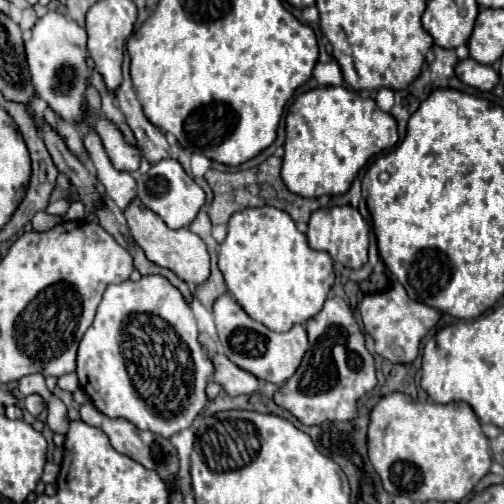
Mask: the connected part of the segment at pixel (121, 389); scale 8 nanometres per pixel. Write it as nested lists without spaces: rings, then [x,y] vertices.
[[[155,274],[155,276],[141,276],[141,280],[137,280],[137,282],[125,280],[125,282],[121,282],[121,284],[109,284],[109,286],[107,286],[107,290],[103,292],[103,300],[101,300],[101,304],[99,304],[99,308],[97,308],[97,316],[95,316],[93,324],[87,328],[87,332],[83,334],[83,338],[81,338],[81,342],[79,342],[79,350],[77,350],[77,376],[79,376],[81,388],[89,394],[89,398],[93,400],[93,404],[95,404],[103,414],[107,414],[109,418],[127,418],[127,420],[133,422],[139,430],[151,430],[151,432],[155,432],[155,434],[161,434],[161,436],[169,438],[169,436],[173,436],[173,434],[177,434],[177,432],[189,428],[191,422],[199,416],[199,412],[201,412],[203,406],[207,404],[205,386],[207,386],[211,374],[213,374],[213,364],[211,364],[211,360],[205,356],[201,344],[197,342],[197,322],[195,322],[195,316],[193,316],[189,304],[183,300],[181,292],[179,292],[177,288],[173,288],[167,278]]]

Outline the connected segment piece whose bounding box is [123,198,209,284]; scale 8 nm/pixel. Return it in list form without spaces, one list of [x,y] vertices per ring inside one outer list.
[[[139,198],[131,200],[131,204],[123,210],[123,214],[127,218],[127,226],[129,226],[135,242],[143,248],[145,256],[153,264],[173,270],[187,284],[191,284],[191,282],[201,284],[201,282],[205,282],[209,278],[209,252],[207,252],[207,246],[189,228],[179,228],[179,230],[167,228],[167,224],[163,224],[161,216],[151,212],[147,206],[143,206]]]

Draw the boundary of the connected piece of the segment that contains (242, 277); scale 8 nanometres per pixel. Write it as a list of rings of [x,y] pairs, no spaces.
[[[273,206],[245,208],[235,212],[227,222],[227,238],[221,242],[219,250],[219,270],[225,276],[225,284],[237,304],[257,322],[265,324],[273,332],[287,332],[293,324],[305,324],[315,316],[335,282],[333,260],[327,252],[317,252],[309,248],[307,236],[301,234],[285,210]]]

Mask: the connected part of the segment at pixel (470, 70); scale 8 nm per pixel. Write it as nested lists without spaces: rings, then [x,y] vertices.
[[[467,58],[467,60],[461,60],[455,68],[455,74],[457,78],[467,84],[467,86],[473,86],[477,90],[483,90],[483,92],[489,92],[495,88],[495,84],[499,82],[499,74],[487,66],[487,64],[479,64],[475,62],[473,58]]]

